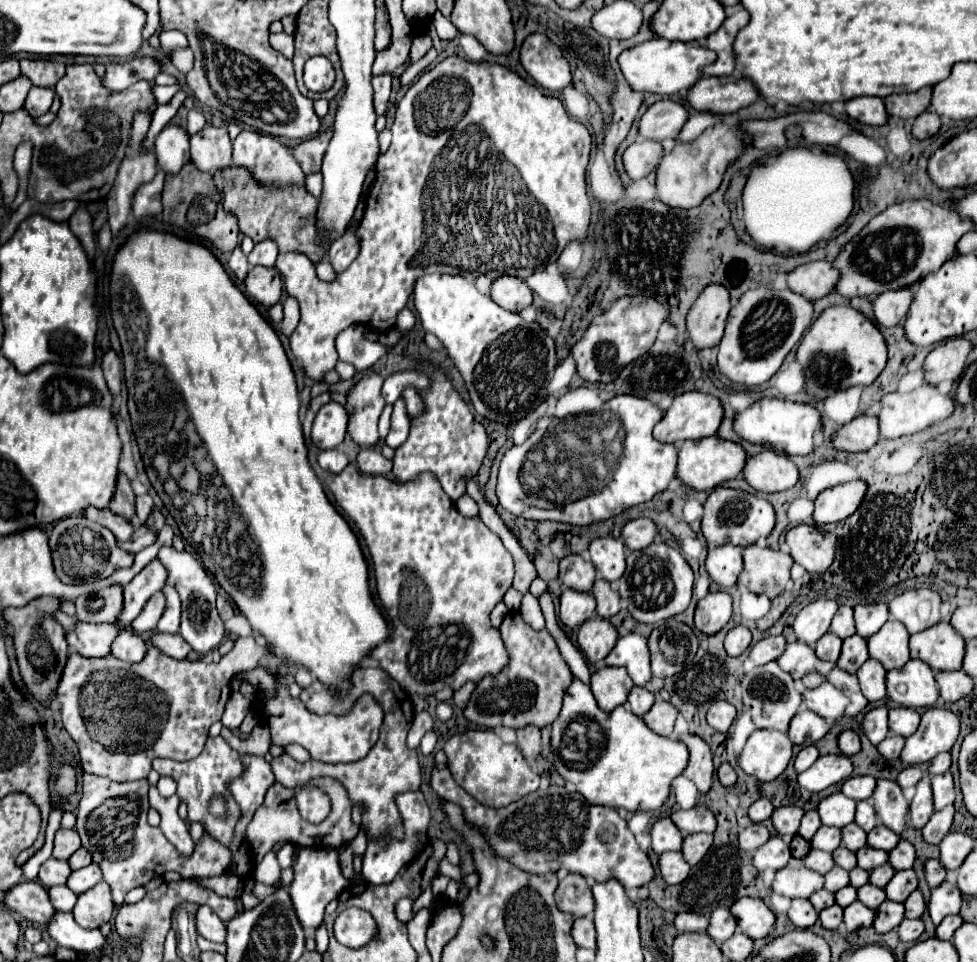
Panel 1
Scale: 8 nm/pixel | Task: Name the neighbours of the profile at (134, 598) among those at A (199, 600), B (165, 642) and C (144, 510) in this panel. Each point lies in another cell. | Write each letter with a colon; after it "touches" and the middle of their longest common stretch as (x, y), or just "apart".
A: touches (165, 569)
B: apart
C: apart

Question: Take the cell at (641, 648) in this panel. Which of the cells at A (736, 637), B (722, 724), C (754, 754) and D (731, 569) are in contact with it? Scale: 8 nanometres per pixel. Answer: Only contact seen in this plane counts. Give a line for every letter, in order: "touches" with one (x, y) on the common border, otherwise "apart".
A: apart
B: apart
C: apart
D: apart

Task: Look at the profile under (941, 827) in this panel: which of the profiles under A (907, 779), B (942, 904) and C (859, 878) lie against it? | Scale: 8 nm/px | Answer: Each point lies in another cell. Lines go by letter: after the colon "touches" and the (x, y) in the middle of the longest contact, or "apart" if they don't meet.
A: apart
B: apart
C: apart

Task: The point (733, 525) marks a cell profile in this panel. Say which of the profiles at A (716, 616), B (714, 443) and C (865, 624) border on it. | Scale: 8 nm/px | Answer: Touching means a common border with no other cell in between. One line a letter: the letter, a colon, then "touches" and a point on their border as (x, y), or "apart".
A: apart
B: touches (714, 487)
C: apart

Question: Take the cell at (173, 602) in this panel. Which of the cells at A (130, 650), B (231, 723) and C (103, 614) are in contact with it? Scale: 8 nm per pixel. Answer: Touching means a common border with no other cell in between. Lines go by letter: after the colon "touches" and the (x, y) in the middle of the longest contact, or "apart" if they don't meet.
A: apart
B: apart
C: apart

